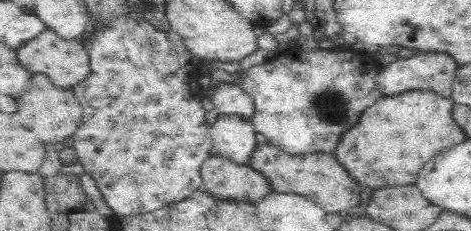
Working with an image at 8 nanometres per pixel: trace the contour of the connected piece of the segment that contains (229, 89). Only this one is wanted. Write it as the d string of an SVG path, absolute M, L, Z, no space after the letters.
M220 84L208 96L219 114L237 114L249 121L255 112L254 100L241 84Z

